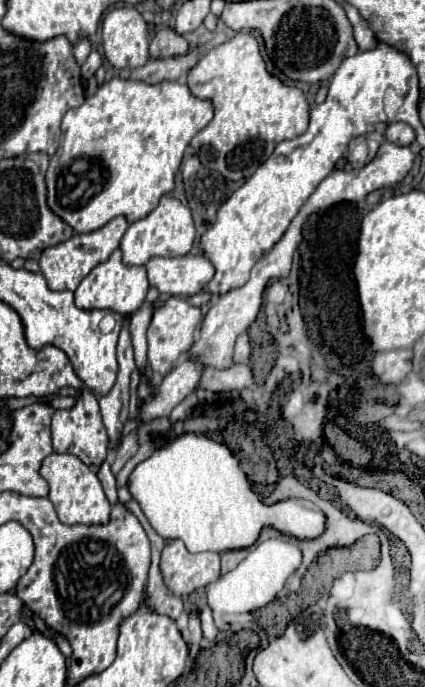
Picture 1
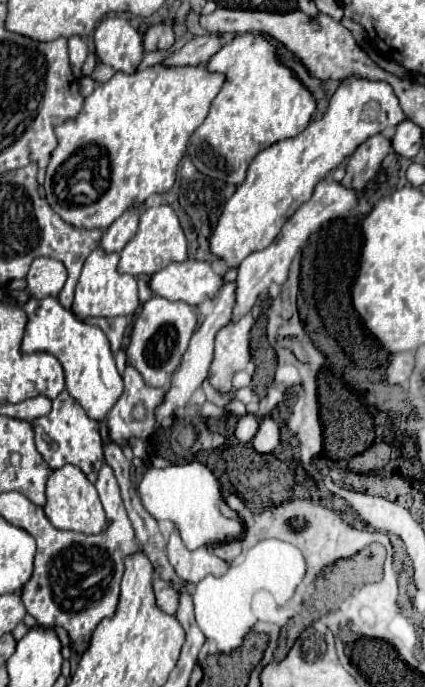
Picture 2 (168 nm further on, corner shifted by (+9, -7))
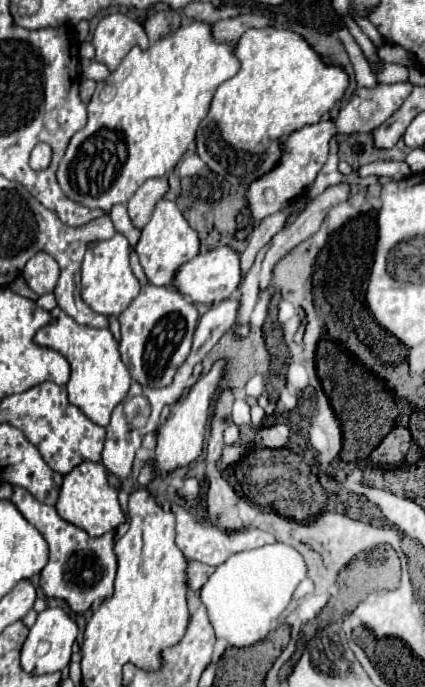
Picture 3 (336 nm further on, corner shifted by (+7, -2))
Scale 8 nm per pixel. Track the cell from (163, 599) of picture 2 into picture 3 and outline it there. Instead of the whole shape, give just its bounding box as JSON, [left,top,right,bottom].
[188,560,216,590]

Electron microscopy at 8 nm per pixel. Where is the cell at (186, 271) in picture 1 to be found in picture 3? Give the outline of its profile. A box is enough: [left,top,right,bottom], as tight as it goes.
[174,246,242,304]

